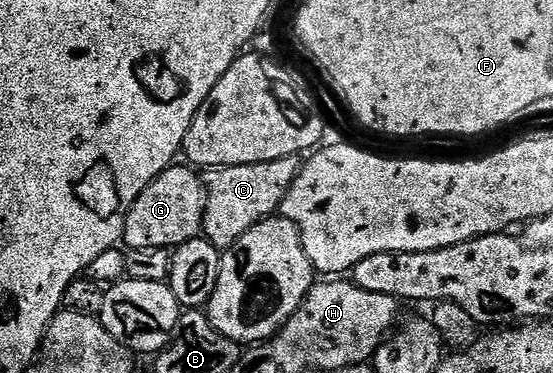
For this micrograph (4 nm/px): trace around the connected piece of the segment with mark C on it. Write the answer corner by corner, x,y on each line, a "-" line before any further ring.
298,157
278,158
261,164
241,164
240,166
220,166
211,168
202,175
203,189
207,191
205,212
203,213
203,233
220,252
237,244
249,228
272,217
283,203
285,192
299,174
301,162

